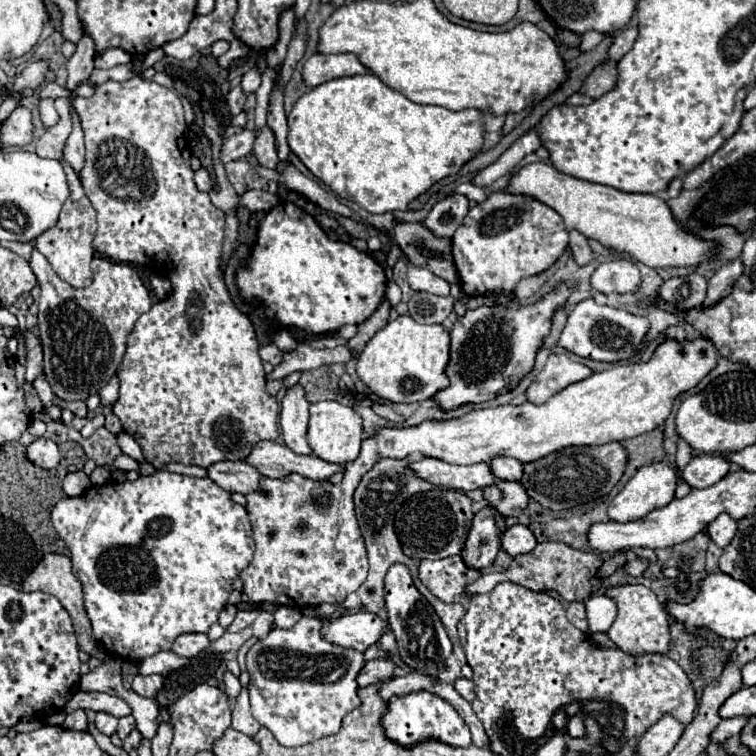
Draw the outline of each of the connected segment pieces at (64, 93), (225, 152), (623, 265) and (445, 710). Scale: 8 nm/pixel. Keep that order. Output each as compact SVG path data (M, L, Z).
M45 83L45 85L41 87L41 91L39 91L39 99L47 99L47 97L51 97L51 99L64 97L71 102L75 99L75 94L63 89L63 87L61 87L61 85L57 85L57 83Z
M241 129L239 133L233 133L229 137L223 139L223 147L221 147L221 163L229 163L235 159L241 159L245 155L251 153L253 149L253 141L255 141L255 133L249 129Z
M613 259L599 265L591 277L593 289L609 295L609 293L631 293L639 287L641 277L639 269L629 259Z
M419 691L411 693L405 697L393 697L389 701L389 711L383 717L383 727L385 735L393 739L395 743L401 743L405 747L415 745L417 741L423 739L439 739L443 743L449 743L453 747L469 747L471 745L471 733L469 727L465 725L463 717L441 697L429 693L429 691Z

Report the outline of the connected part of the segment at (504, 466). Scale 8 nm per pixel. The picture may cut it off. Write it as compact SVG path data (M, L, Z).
M497 457L497 459L491 461L491 469L493 469L493 475L497 479L519 481L521 479L523 463L517 461L517 459L511 459L511 457Z

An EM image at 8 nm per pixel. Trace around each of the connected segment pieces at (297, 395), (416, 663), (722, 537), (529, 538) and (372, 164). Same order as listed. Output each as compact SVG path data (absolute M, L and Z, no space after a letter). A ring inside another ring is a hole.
M295 385L287 391L281 403L279 425L283 429L285 445L297 455L313 455L307 443L307 427L309 427L309 403L305 399L305 391Z
M397 563L391 565L385 575L385 603L387 603L387 617L389 627L397 637L399 653L405 665L411 669L425 669L431 675L439 675L439 671L445 667L445 659L451 655L451 641L445 633L445 627L441 619L435 615L435 609L423 595L413 587L413 577L407 565Z
M721 513L721 515L719 515L715 521L711 521L709 527L707 527L707 533L709 533L711 541L713 541L717 547L721 547L721 549L725 549L725 547L731 543L735 531L737 531L737 521L731 519L727 513Z
M517 523L513 527L509 527L503 535L501 535L501 549L505 553L509 553L511 557L517 557L517 555L525 555L525 553L531 553L537 545L537 539L535 535L531 533L529 527Z
M353 75L327 81L307 91L291 109L289 147L301 163L339 197L355 201L369 213L405 211L407 203L423 195L437 181L459 173L483 145L481 111L449 111L435 105L417 105L399 91L387 87L377 75Z

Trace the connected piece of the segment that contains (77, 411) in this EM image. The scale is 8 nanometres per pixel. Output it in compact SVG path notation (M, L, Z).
M55 397L53 403L57 407L61 407L61 409L69 409L75 417L81 417L81 419L87 417L87 405L85 405L85 401L71 401L71 403L67 403L67 401L61 401L59 397Z

